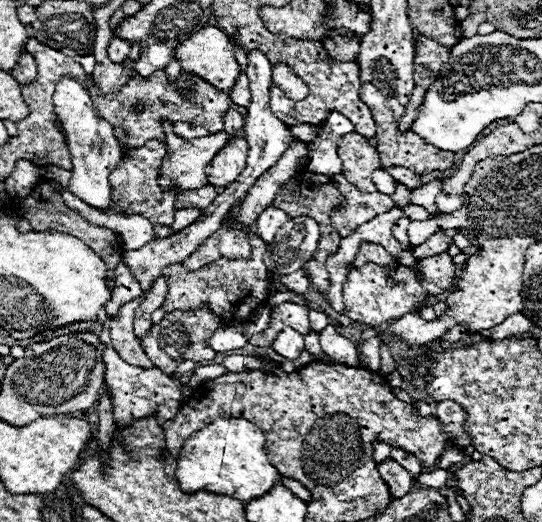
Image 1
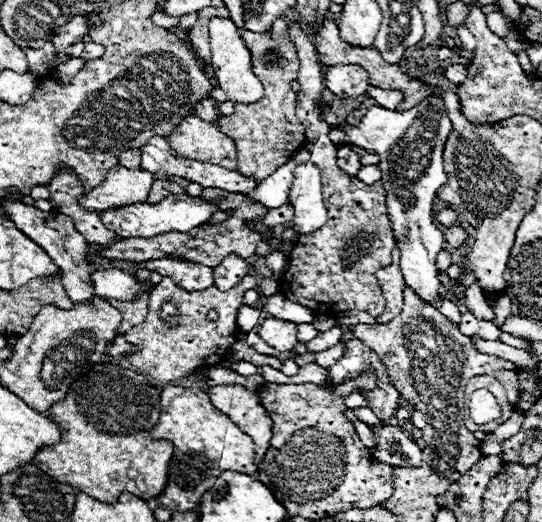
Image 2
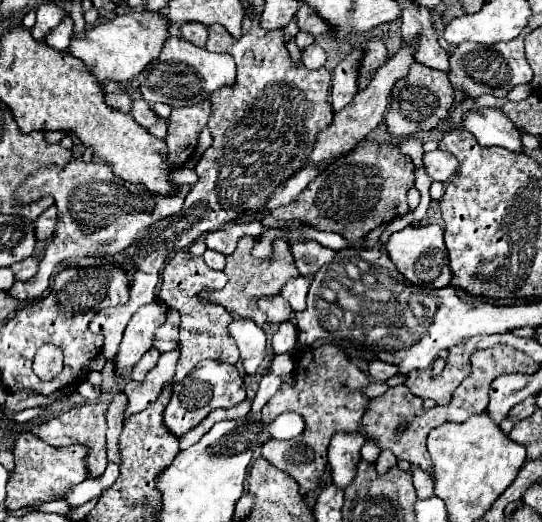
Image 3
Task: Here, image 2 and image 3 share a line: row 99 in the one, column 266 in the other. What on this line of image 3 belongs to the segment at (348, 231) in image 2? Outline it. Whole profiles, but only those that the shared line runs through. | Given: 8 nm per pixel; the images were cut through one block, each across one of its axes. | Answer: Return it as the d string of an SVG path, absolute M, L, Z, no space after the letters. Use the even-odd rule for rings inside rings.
M262 296L258 300L258 308L266 314L266 322L268 324L280 324L286 322L292 314L290 304L286 304L286 300L282 300L282 296Z

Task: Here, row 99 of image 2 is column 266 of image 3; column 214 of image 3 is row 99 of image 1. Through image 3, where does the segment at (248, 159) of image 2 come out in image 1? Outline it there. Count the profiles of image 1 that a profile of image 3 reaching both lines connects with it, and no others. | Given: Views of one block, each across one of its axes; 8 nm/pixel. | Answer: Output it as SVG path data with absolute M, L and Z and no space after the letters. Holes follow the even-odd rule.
M278 62L272 66L272 82L294 102L300 102L308 96L308 86L300 80L300 76L292 72L286 62Z

